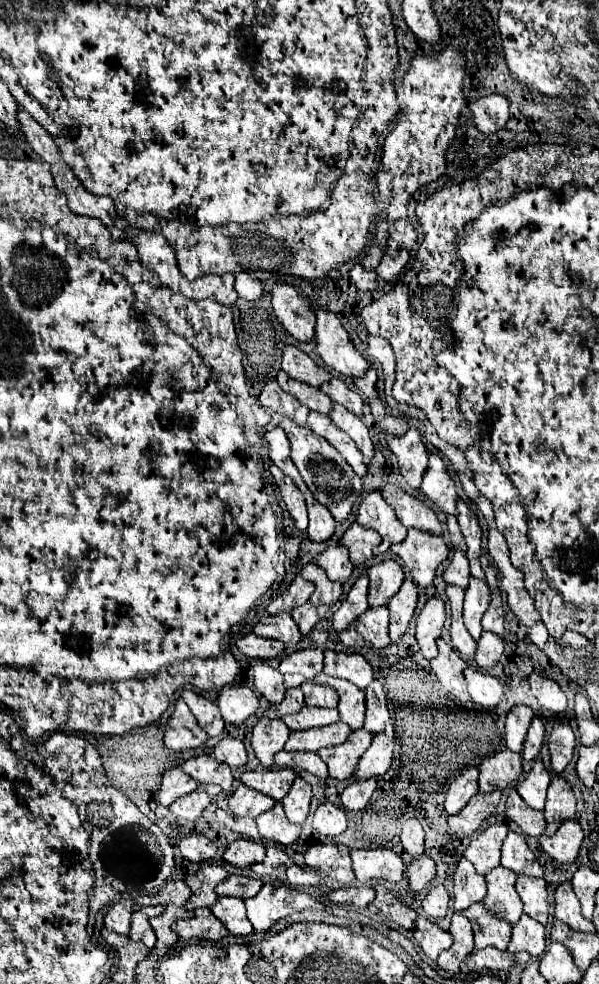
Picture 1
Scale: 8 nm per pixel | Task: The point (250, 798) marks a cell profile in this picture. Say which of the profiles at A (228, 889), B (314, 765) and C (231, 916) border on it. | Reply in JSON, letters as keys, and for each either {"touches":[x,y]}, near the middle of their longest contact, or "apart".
{"A":"apart","B":"apart","C":"apart"}

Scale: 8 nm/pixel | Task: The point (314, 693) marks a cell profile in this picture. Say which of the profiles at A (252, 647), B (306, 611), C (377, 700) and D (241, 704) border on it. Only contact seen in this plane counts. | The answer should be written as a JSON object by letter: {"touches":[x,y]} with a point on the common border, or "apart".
{"A":"apart","B":"apart","C":"apart","D":"apart"}

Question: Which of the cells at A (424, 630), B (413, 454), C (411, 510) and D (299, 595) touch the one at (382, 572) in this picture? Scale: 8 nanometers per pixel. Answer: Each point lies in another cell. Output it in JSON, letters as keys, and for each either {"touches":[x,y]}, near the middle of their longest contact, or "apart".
{"A":"apart","B":"apart","C":"apart","D":"apart"}

